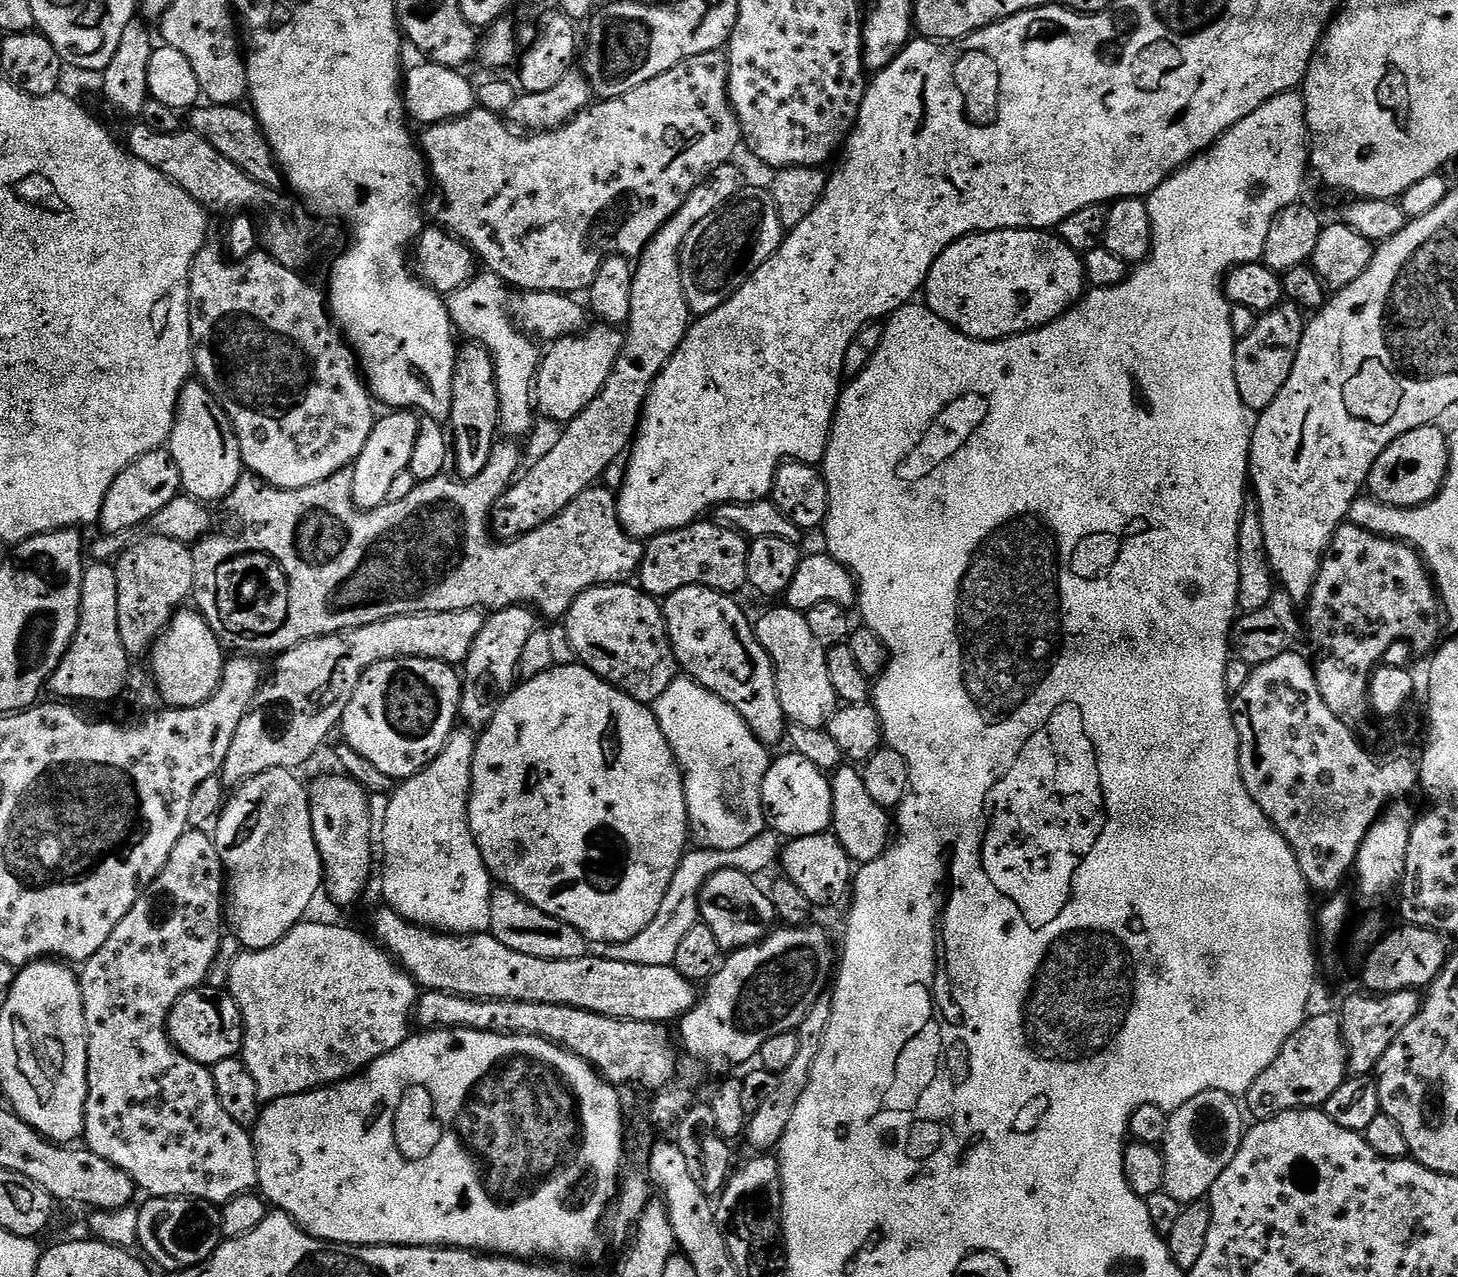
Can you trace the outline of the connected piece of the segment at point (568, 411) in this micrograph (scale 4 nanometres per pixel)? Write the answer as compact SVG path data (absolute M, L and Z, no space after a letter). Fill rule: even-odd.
M597 323L595 327L589 327L577 335L562 337L549 347L552 348L549 352L543 353L540 369L536 372L534 408L539 415L541 412L546 419L557 420L557 425L567 424L575 416L582 414L582 410L586 410L586 406L590 406L590 402L594 402L594 398L598 398L602 386L606 386L606 378L610 378L616 360L620 357L620 352L626 343L625 333L619 327L601 323Z

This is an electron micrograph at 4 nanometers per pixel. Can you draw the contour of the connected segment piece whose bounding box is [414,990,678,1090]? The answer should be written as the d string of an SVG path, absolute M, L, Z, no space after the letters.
M425 991L423 995L416 1001L416 1011L414 1013L415 1023L424 1030L433 1028L473 1028L474 1030L482 1030L483 1032L506 1032L509 1034L519 1034L521 1036L540 1036L543 1040L550 1040L554 1044L559 1044L574 1053L581 1056L587 1064L591 1064L601 1076L610 1084L623 1086L623 1084L641 1084L644 1088L656 1088L655 1090L664 1090L673 1083L672 1079L676 1076L676 1048L678 1052L678 1044L675 1039L673 1041L668 1037L667 1027L664 1024L655 1024L654 1022L638 1022L637 1020L619 1020L613 1016L603 1016L597 1012L587 1012L581 1008L571 1008L565 1004L535 1004L534 1002L518 1002L517 1000L469 1000L466 996L453 996L451 992L434 992Z

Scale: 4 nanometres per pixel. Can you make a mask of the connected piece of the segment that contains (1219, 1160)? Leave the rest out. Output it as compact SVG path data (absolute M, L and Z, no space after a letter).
M1222 1090L1198 1094L1198 1098L1190 1098L1186 1106L1169 1115L1166 1138L1162 1145L1166 1162L1164 1191L1177 1205L1195 1204L1211 1193L1222 1170L1226 1170L1234 1154L1238 1154L1238 1146L1244 1140L1246 1131L1244 1120L1246 1116L1241 1101Z

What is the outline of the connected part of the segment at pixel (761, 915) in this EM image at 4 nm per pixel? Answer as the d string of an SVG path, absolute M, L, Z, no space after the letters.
M724 868L716 872L702 886L700 891L700 920L714 930L714 938L718 938L718 946L723 948L725 953L731 954L737 948L749 948L751 944L759 944L769 932L777 927L778 917L776 908L772 904L771 895L764 892L756 885L757 881L737 868Z

